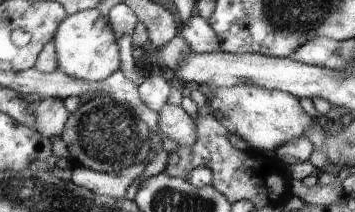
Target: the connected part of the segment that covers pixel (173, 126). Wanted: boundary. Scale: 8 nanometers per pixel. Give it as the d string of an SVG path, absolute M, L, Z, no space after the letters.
M165 105L159 113L160 132L178 145L196 141L196 124L181 105Z

